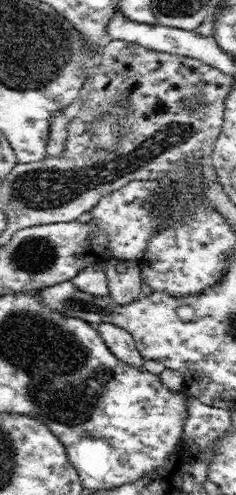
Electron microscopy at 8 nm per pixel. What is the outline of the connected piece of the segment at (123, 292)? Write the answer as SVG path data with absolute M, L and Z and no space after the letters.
M115 258L104 264L104 272L108 278L108 297L120 305L133 302L140 295L140 266L137 260L124 260L128 269L124 273L115 270Z

